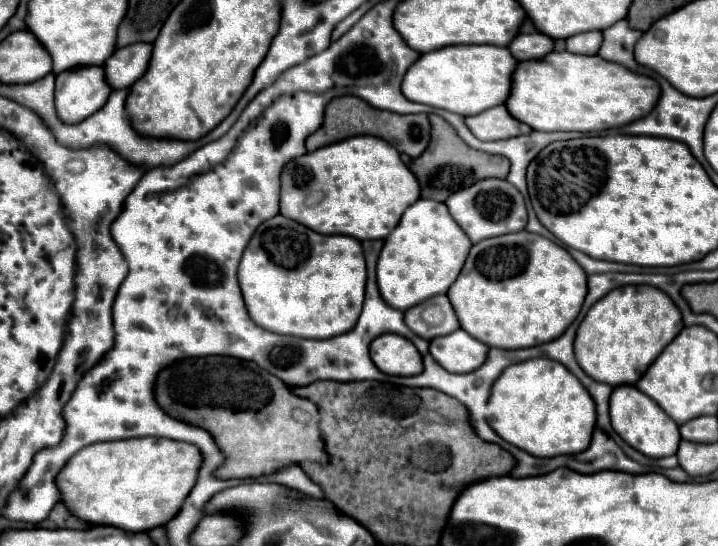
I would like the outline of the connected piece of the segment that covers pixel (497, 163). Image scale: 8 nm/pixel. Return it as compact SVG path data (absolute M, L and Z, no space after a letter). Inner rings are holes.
M430 114L428 118L432 124L430 146L426 148L426 152L420 158L414 158L414 160L404 158L404 162L408 164L408 168L414 172L414 176L420 182L422 198L444 202L458 188L466 188L468 184L474 184L476 180L482 180L484 176L500 176L500 178L508 176L508 170L510 170L508 158L478 152L478 150L470 148L468 144L464 144L460 140L460 136L456 134L456 130L442 116Z

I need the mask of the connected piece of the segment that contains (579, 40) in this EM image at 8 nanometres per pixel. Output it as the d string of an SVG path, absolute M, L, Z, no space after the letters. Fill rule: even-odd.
M584 32L566 40L566 50L572 54L598 54L604 36L602 32Z

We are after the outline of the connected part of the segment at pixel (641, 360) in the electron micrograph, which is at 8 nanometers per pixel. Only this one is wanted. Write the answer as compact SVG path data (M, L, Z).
M622 286L598 300L582 320L574 340L576 362L596 382L636 384L682 328L680 310L664 292L652 286Z

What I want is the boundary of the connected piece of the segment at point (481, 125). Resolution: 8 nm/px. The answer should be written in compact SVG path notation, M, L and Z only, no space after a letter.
M496 106L496 108L484 110L482 114L468 116L466 124L480 140L502 140L502 138L512 138L512 136L522 136L532 132L532 128L516 120L506 110L506 106Z

